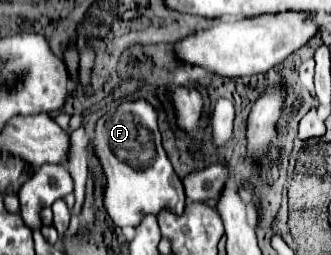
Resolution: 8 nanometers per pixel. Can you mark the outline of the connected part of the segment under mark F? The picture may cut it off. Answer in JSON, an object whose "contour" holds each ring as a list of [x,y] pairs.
{"contour":[[[144,99],[120,103],[114,111],[96,123],[96,155],[102,163],[106,195],[104,205],[118,227],[138,227],[146,215],[158,217],[162,211],[182,215],[186,211],[186,193],[182,179],[174,173],[158,131],[158,115]]]}

